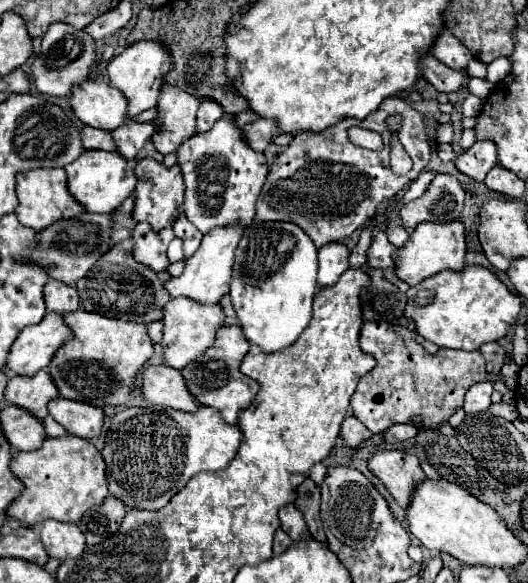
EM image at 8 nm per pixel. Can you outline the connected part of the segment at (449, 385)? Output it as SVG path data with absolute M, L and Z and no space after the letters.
M363 321L359 345L363 353L375 357L377 365L359 379L351 407L353 415L371 433L383 433L395 423L409 423L411 417L421 417L423 429L437 431L437 425L463 405L467 389L487 377L485 359L479 351L439 349L437 355L429 355L423 345L415 343L415 337L417 331L407 327L395 327L387 321Z

